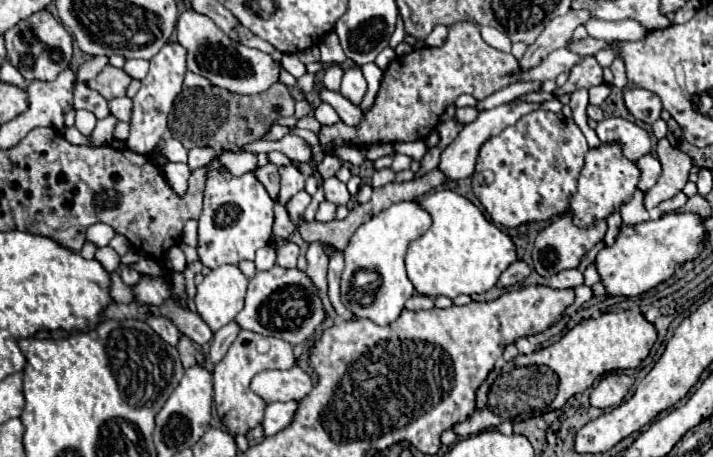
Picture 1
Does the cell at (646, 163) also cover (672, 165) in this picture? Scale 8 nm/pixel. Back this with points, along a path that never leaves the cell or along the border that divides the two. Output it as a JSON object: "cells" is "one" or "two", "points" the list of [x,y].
{"cells":"two","points":[[644,193],[647,190],[650,190],[659,179],[662,166],[657,157]]}

